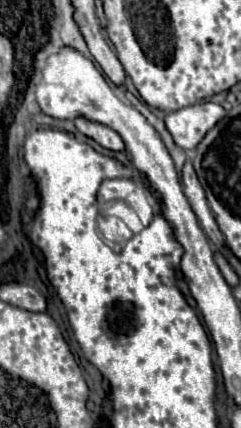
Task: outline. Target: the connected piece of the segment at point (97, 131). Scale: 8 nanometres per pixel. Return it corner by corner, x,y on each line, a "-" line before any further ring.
75,119
75,125
77,129
87,135
89,139
97,141
101,147
105,149
111,149
111,151
125,151
125,143
123,139
119,137
119,133
115,133
113,129
105,127
105,125
99,125
99,123
91,123
91,121
85,121
85,119

